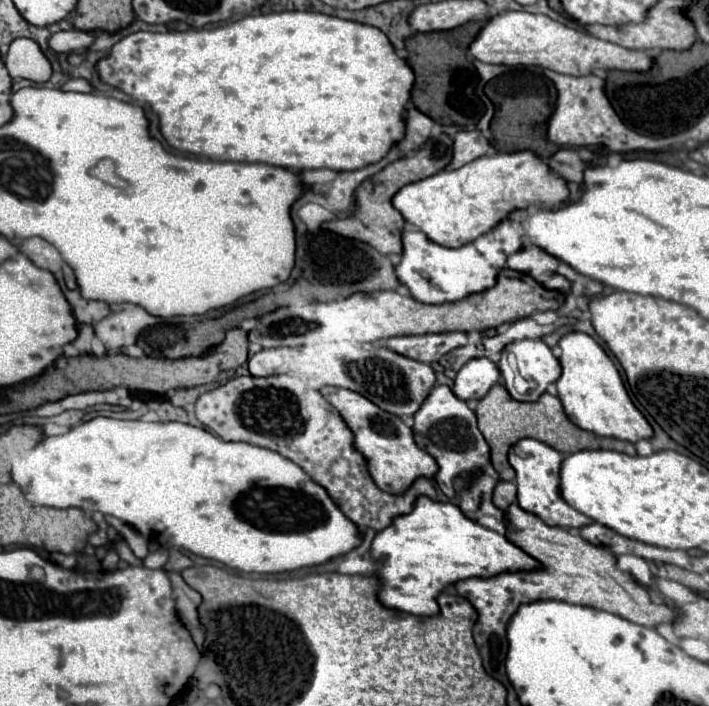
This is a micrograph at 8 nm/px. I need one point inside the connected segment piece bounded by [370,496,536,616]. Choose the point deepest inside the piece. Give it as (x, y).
(435, 545)

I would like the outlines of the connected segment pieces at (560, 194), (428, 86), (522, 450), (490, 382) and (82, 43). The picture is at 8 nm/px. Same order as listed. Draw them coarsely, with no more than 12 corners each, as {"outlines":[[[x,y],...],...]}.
{"outlines":[[[524,150],[480,156],[406,184],[392,206],[460,248],[514,208],[566,198]],[[484,22],[416,32],[406,62],[422,114],[472,128],[484,106],[466,56]],[[522,438],[510,448],[516,502],[548,526],[592,522],[560,496],[560,452]],[[488,358],[466,362],[452,392],[474,406],[500,380]],[[70,30],[50,36],[54,52],[88,48],[96,30]]]}

